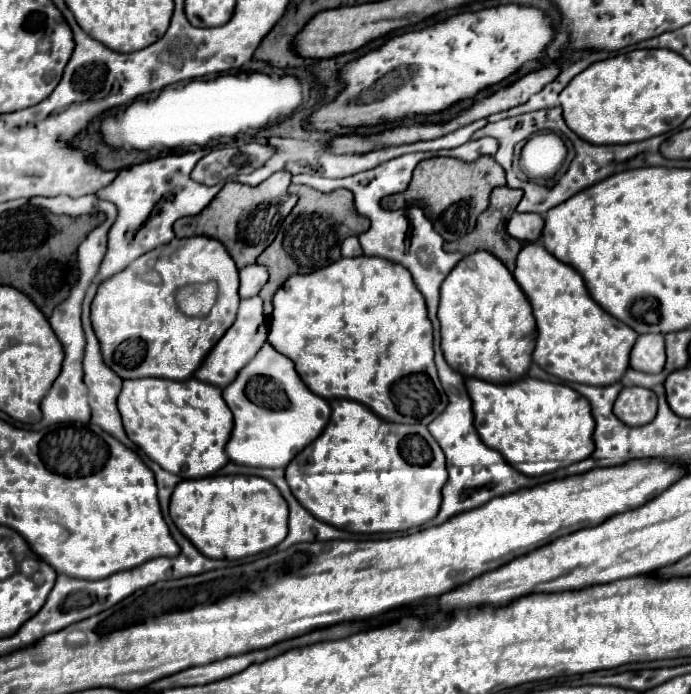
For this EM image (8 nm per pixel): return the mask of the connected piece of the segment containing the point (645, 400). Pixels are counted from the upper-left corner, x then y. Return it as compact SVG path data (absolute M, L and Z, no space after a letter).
M623 388L613 406L615 416L627 426L645 426L657 414L657 394L647 388Z

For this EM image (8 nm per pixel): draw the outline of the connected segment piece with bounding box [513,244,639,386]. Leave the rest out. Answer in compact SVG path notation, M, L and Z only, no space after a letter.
M525 244L519 252L513 276L533 306L537 320L537 348L533 360L545 372L565 382L589 386L609 386L623 378L639 334L597 306L583 278L571 266L549 256L541 244Z

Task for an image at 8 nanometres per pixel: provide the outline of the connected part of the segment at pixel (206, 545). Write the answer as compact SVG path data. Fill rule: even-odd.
M215 474L197 480L183 480L177 484L171 496L171 520L179 532L187 536L191 544L199 548L199 552L203 552L203 556L211 556L215 560L241 560L275 548L287 536L287 502L265 478Z

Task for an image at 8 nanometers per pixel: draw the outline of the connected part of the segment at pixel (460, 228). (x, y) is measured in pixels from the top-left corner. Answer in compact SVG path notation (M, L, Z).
M483 156L471 164L457 158L429 158L417 164L409 188L401 194L393 194L381 200L385 210L401 210L407 206L419 206L431 220L433 228L445 242L453 242L469 234L481 212L489 206L493 188L505 186L505 172L491 156Z

